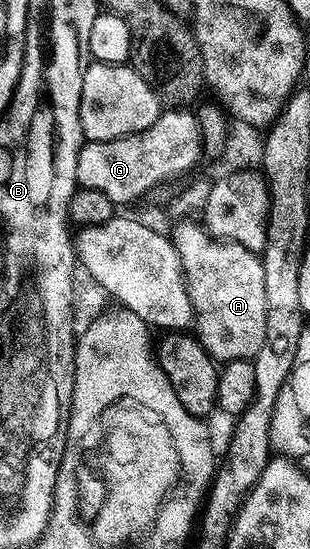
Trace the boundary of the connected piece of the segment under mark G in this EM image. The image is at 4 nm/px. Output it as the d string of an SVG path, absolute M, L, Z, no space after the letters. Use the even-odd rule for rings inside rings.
M166 109L159 115L156 121L152 121L152 125L148 129L144 129L140 133L134 133L128 137L120 137L116 141L86 141L83 142L80 149L80 157L76 161L76 177L78 178L77 186L79 188L86 188L88 190L95 190L99 193L104 193L104 196L108 197L110 202L115 205L121 205L121 203L134 203L141 195L149 193L153 187L158 187L161 183L166 183L169 179L174 179L177 175L182 175L185 171L190 171L198 163L198 158L203 158L204 148L202 145L202 134L200 133L200 125L198 124L198 116L193 110L190 109Z

